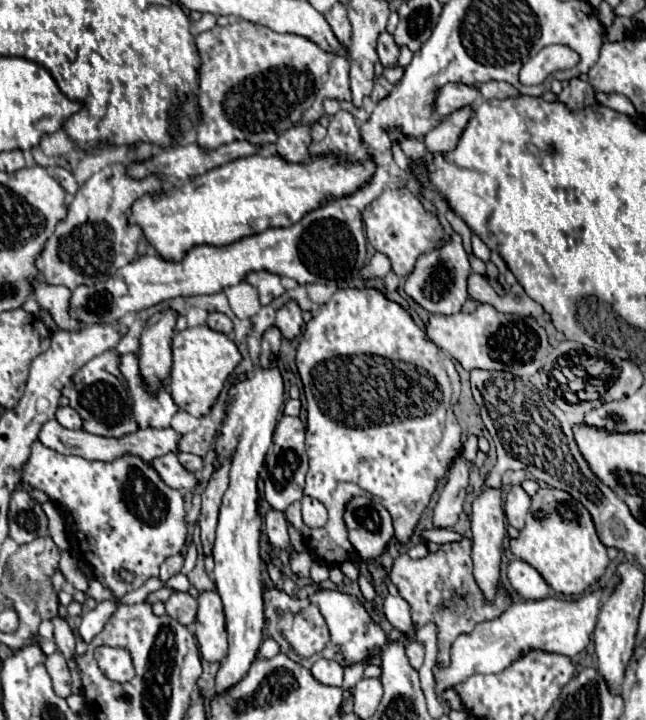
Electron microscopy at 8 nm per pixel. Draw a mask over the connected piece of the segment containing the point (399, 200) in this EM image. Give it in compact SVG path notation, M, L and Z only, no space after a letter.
M404 186L386 188L372 204L366 206L362 216L364 216L368 242L372 242L372 246L378 252L390 258L392 268L398 276L408 276L414 270L418 256L432 252L434 246L442 242L444 236L438 218L422 206L420 198L414 192L410 192Z

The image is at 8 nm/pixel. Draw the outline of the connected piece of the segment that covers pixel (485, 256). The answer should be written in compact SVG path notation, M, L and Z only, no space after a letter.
M472 234L471 238L472 250L473 253L480 258L482 261L487 262L490 260L491 251L490 249L482 242L482 240L475 234Z

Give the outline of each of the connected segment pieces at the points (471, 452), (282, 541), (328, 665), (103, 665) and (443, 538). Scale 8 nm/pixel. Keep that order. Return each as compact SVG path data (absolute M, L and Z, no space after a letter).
M470 435L467 437L463 444L462 455L469 463L472 463L478 453L478 438L475 435Z
M278 510L266 512L266 534L268 534L270 544L291 554L288 524L282 512Z
M318 660L312 664L310 668L312 676L320 682L320 684L326 684L326 686L340 686L342 684L342 674L344 674L344 668L338 664L338 662L332 662L332 660Z
M100 646L96 650L96 660L100 670L116 682L128 682L128 678L132 678L134 670L132 670L132 660L128 650L124 648L112 648L112 646Z
M428 530L428 532L424 532L424 538L428 538L434 544L450 544L450 542L462 540L462 536L456 534L454 530Z

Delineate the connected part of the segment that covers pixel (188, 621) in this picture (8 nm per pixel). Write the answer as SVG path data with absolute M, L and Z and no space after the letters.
M174 592L166 600L166 614L184 626L192 626L196 622L196 610L198 602L188 592Z

